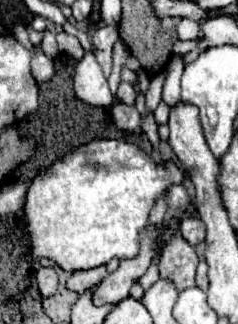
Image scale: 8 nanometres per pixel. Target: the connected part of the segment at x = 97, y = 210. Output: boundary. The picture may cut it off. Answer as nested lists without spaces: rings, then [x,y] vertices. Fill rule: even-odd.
[[[93,140],[85,146],[71,150],[65,158],[55,162],[43,174],[39,172],[27,190],[19,224],[25,224],[25,232],[29,232],[29,256],[47,258],[65,272],[97,268],[107,264],[107,260],[111,258],[137,256],[137,234],[149,222],[149,210],[155,198],[171,184],[181,184],[183,178],[183,170],[175,164],[167,162],[155,166],[149,154],[121,140]]]

